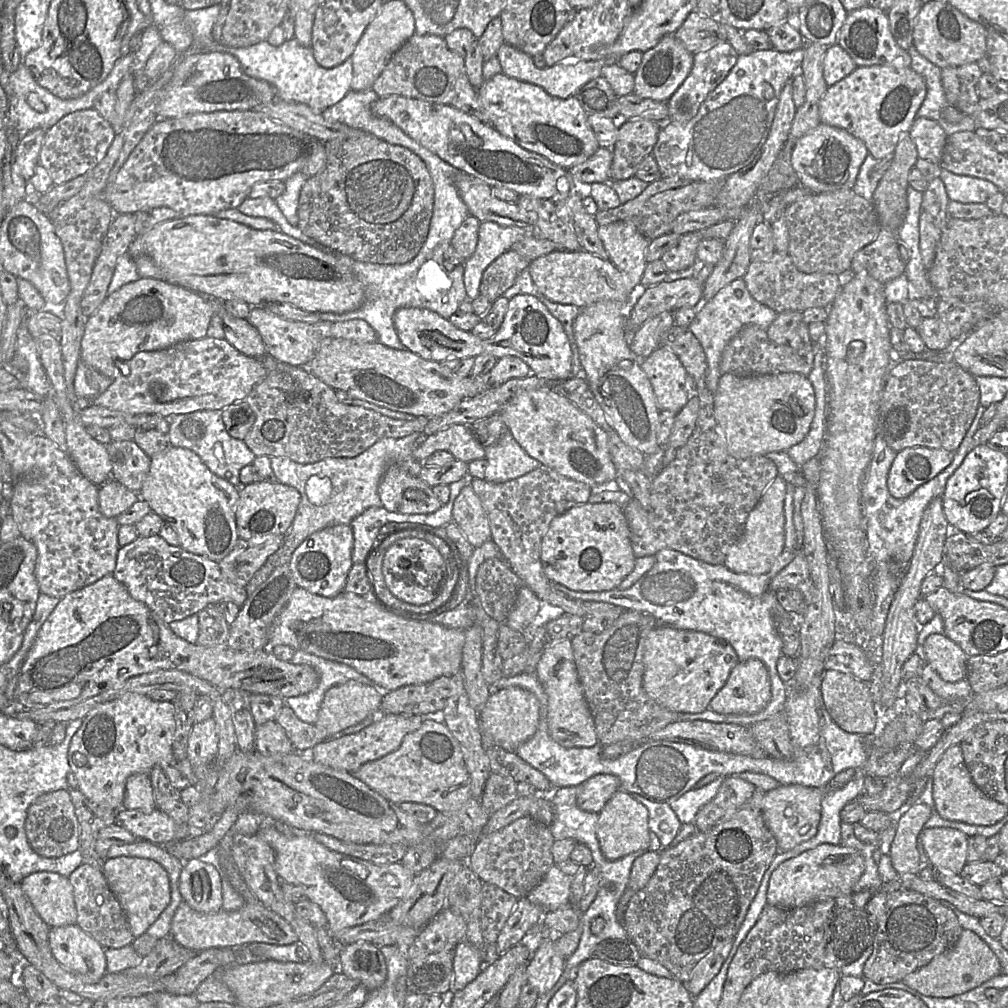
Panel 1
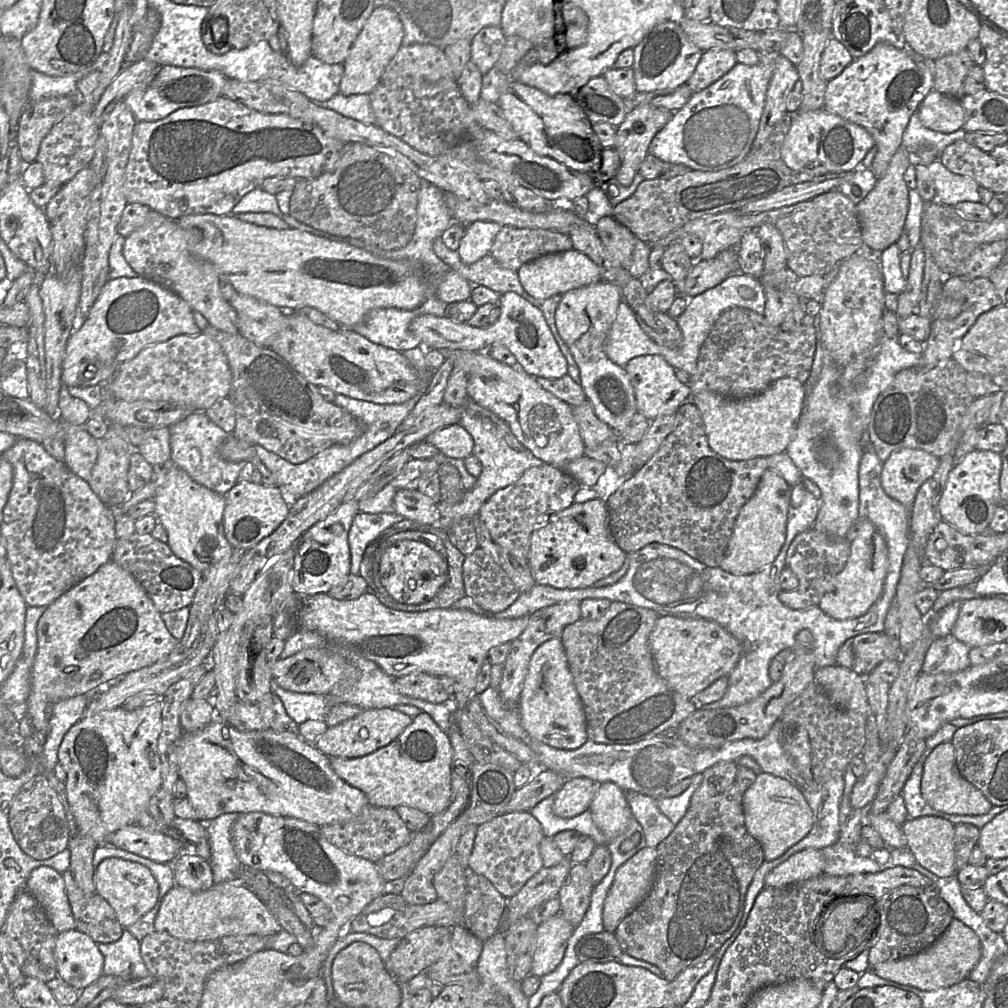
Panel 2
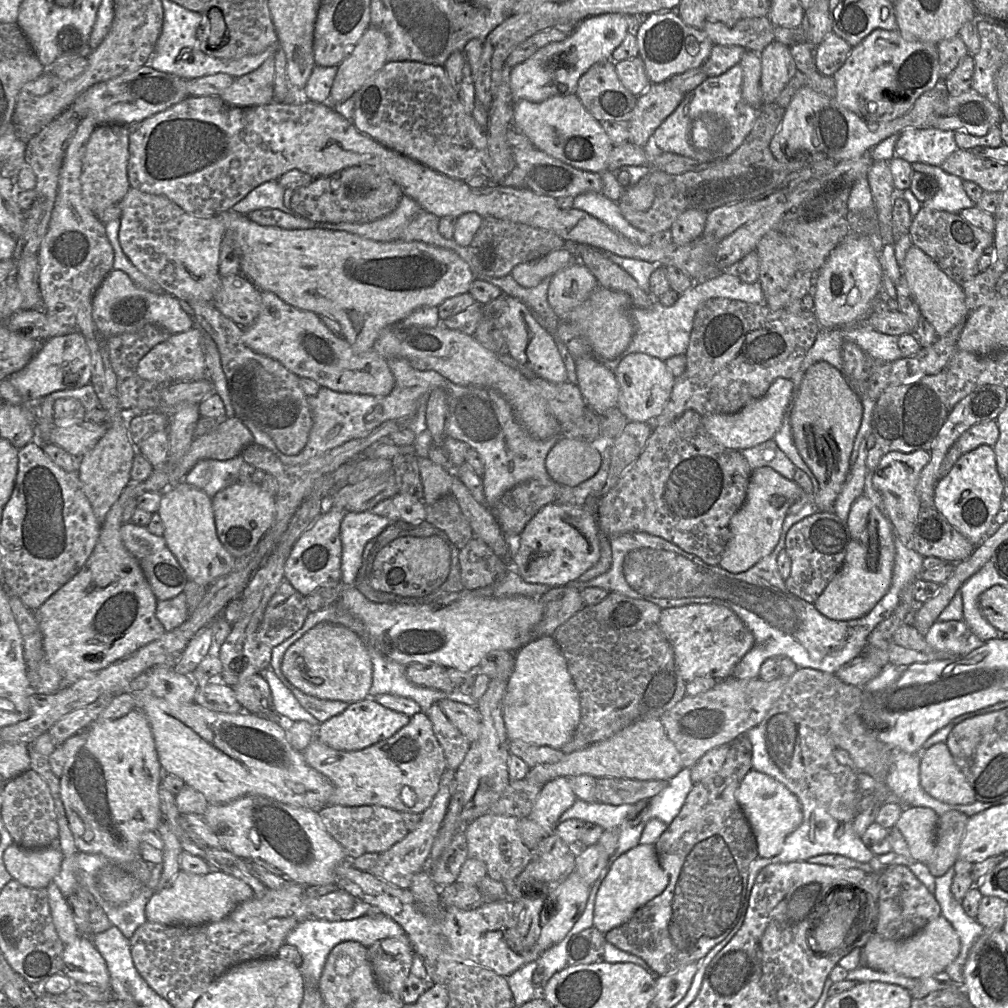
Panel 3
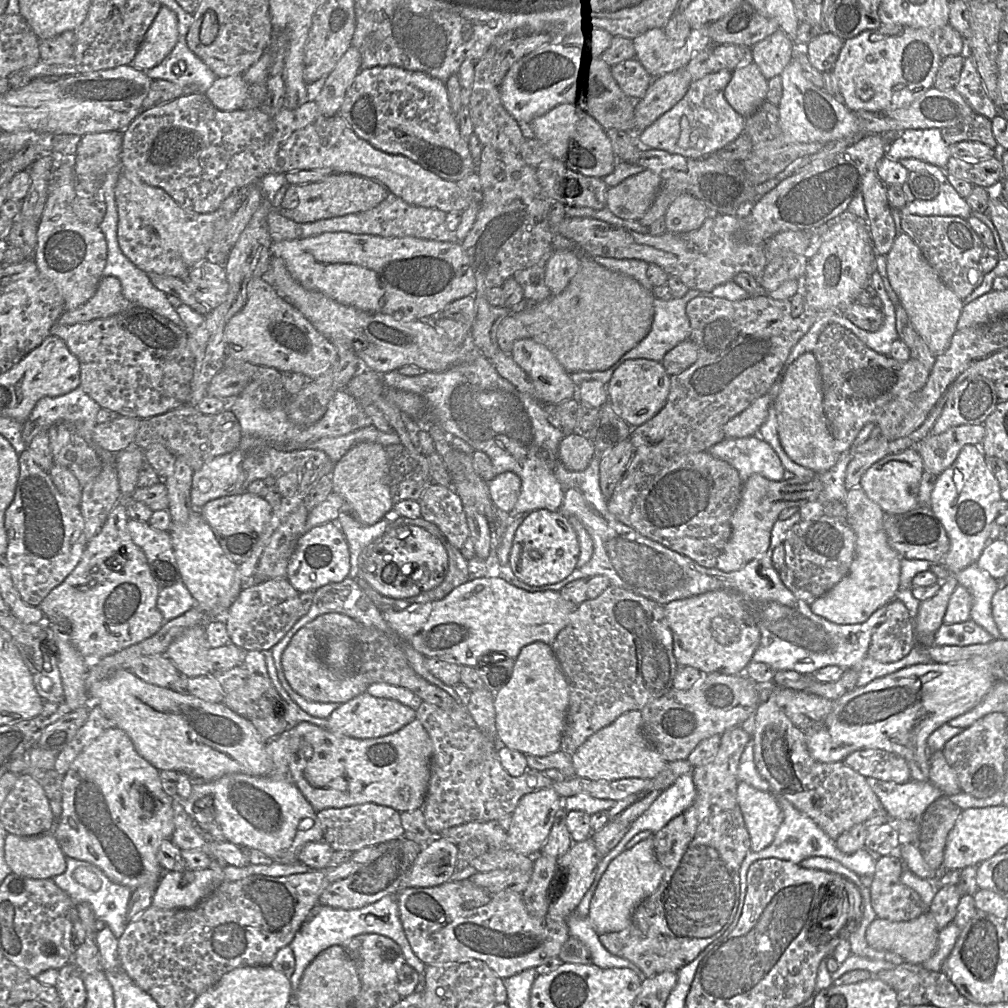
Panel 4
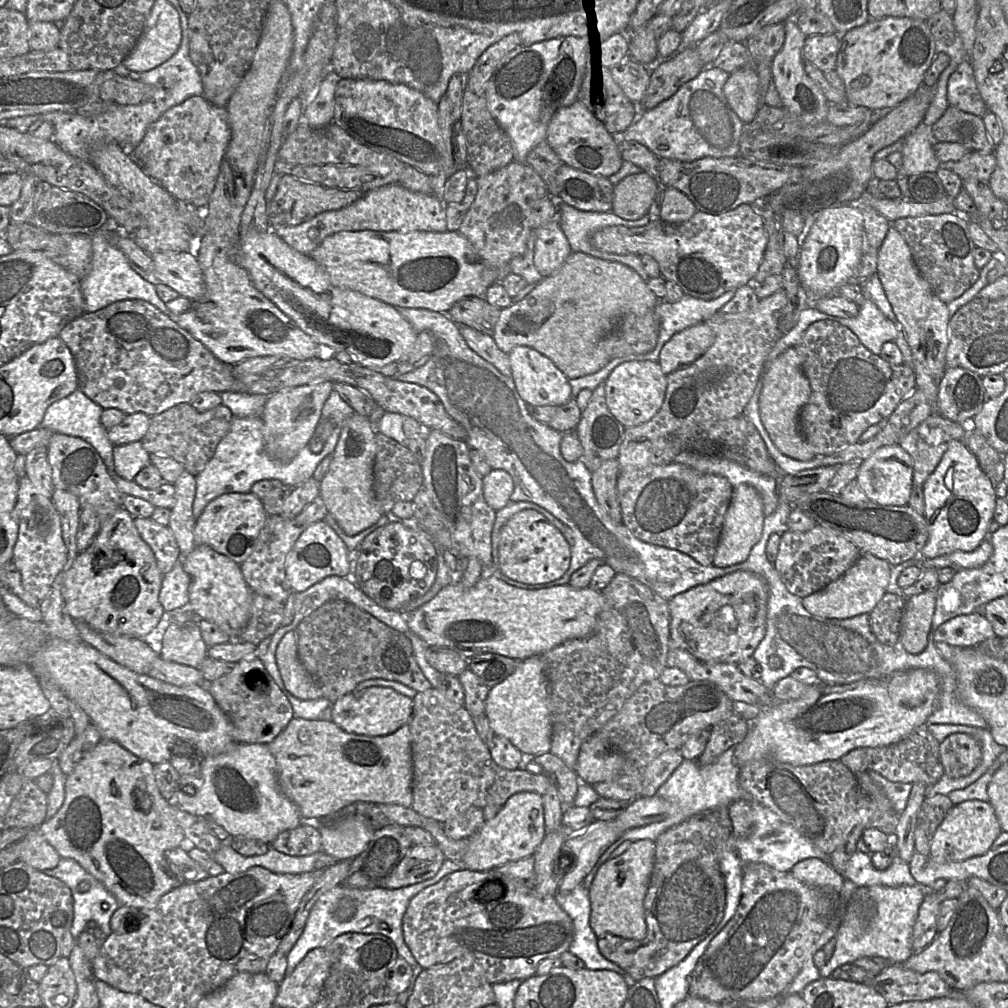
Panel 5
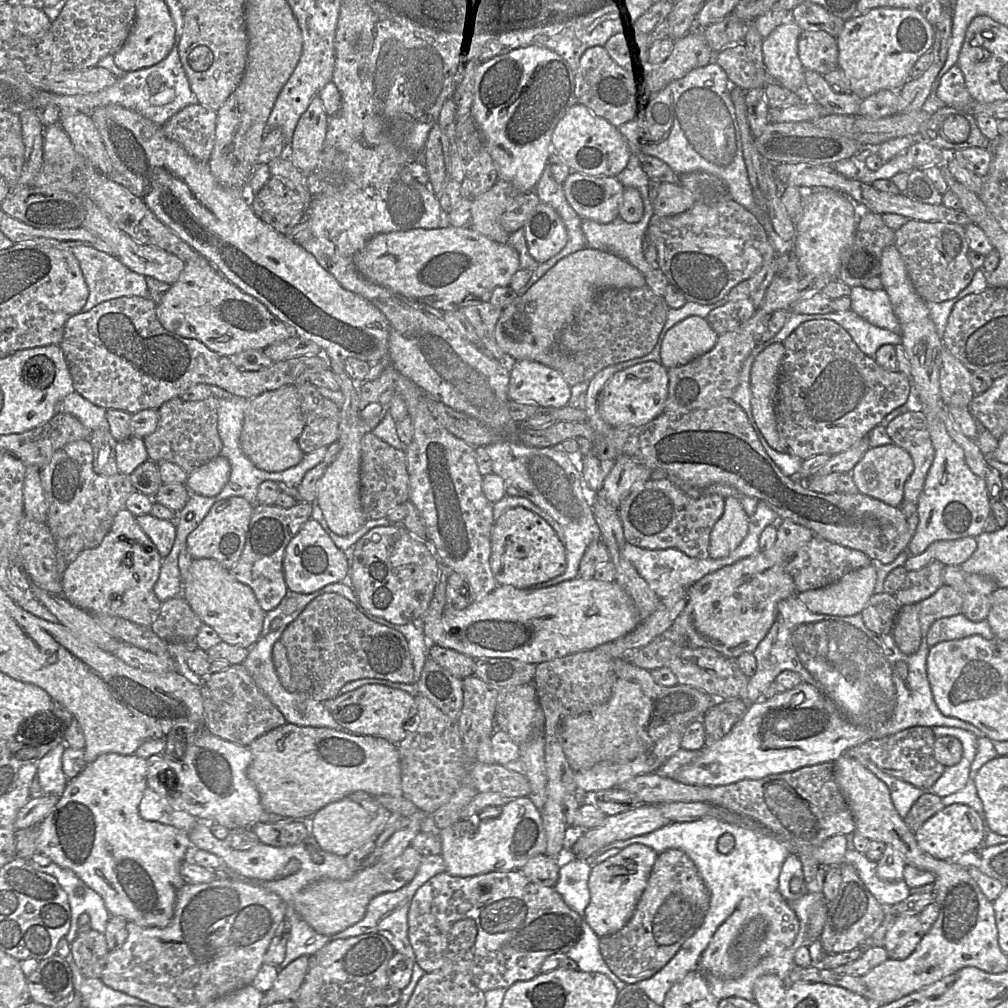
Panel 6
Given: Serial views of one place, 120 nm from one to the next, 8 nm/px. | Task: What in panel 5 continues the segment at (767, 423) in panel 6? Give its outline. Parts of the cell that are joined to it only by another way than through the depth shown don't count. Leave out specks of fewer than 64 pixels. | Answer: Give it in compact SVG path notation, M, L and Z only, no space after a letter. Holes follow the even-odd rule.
M794 347L787 348L771 363L767 363L759 396L761 421L774 445L784 455L799 461L810 461L816 457L799 428L799 414L811 395L811 386L804 374L803 357Z

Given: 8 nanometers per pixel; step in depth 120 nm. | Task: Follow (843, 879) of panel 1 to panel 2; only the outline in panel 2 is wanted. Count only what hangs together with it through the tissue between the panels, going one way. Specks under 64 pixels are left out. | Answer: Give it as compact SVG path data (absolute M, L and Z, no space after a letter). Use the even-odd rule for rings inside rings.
M820 850L799 851L767 874L765 886L781 888L819 876L824 873L824 866Z

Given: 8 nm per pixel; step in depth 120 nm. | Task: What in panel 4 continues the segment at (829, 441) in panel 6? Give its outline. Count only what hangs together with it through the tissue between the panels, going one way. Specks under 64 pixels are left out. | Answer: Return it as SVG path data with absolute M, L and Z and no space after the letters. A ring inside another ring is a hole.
M830 324L820 333L812 352L818 362L823 407L838 453L848 451L860 430L876 419L894 398L919 392L926 384L930 370L917 358L898 361L867 347L850 330Z

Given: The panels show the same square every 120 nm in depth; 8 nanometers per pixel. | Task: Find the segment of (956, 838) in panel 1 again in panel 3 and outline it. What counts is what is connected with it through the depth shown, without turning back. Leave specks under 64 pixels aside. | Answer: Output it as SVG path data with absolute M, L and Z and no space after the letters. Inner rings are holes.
M904 807L895 827L904 837L913 860L927 864L936 841L939 815L926 807Z

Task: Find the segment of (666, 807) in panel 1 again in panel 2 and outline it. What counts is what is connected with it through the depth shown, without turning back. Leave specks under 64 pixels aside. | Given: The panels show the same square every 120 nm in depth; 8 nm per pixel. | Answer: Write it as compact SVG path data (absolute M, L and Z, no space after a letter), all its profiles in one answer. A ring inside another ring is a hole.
M637 792L625 793L634 818L643 827L646 846L656 848L675 825L659 810L656 799Z

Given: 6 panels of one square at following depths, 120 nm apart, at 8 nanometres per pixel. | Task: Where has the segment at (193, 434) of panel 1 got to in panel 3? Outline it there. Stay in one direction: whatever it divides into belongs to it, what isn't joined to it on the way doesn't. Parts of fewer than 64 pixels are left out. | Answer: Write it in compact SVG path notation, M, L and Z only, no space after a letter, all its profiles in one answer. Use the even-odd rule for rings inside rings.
M241 455L225 461L201 460L186 474L184 481L212 498L238 481L239 471L244 463L246 462Z

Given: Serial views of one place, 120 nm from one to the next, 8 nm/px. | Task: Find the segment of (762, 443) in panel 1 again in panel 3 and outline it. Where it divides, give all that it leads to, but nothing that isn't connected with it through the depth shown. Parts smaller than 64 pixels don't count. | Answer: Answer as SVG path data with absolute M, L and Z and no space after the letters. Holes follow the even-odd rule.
M776 378L762 397L751 401L739 412L703 416L704 427L717 443L727 449L740 452L743 449L751 448L773 439L788 414L794 394L794 383L791 379Z

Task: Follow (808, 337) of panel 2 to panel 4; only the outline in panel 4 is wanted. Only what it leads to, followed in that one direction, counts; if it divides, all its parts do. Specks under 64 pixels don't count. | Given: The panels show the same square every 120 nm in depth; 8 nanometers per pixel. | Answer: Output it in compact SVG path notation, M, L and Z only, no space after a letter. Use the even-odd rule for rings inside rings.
M767 294L738 301L698 296L688 302L686 313L690 320L689 339L698 347L698 358L681 373L670 376L670 390L663 408L644 424L631 429L629 440L635 449L657 444L668 452L708 451L724 439L723 427L730 419L778 382L791 350L810 330L818 315L808 304L802 315L793 317L790 300L775 300Z

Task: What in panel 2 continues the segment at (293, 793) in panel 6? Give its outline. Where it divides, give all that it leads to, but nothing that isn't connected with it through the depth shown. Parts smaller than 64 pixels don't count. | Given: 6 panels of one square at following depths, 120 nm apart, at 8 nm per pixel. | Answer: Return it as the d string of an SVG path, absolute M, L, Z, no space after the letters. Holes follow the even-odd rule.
M426 712L413 722L390 744L358 758L329 757L334 772L345 782L362 791L370 805L387 808L408 806L432 815L443 812L451 798L451 764L453 748L448 734Z

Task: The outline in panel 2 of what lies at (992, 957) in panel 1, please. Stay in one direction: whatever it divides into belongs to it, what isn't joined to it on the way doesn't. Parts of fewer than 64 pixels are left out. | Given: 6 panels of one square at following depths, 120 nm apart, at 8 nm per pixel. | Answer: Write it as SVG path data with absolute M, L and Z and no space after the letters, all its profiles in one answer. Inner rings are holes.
M953 918L941 936L924 951L900 960L880 963L871 970L880 978L923 991L954 986L965 979L978 964L982 955L981 942L975 932Z

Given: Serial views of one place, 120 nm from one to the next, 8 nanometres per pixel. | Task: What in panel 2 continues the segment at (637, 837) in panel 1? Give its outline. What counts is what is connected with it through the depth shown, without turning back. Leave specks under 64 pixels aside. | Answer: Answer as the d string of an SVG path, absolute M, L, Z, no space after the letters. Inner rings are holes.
M612 782L598 784L589 811L595 825L608 840L621 835L634 818L627 794Z

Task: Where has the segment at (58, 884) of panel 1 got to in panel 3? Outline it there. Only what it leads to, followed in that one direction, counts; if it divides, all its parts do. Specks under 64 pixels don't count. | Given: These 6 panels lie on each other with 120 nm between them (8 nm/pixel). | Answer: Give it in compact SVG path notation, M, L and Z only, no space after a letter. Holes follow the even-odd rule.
M53 881L47 886L46 890L56 931L64 945L67 945L78 936L78 930L68 900L62 895Z

